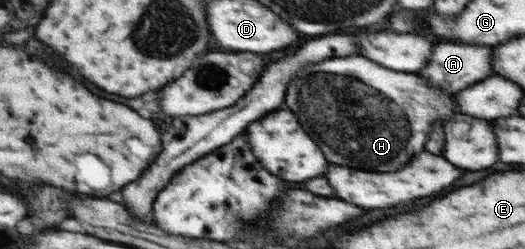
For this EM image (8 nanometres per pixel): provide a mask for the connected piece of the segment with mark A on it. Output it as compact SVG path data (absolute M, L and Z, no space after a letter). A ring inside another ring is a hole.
M437 44L431 50L431 60L419 76L427 78L433 86L439 86L447 92L459 92L477 80L483 80L491 74L491 58L493 50L489 46L471 46L471 44Z

